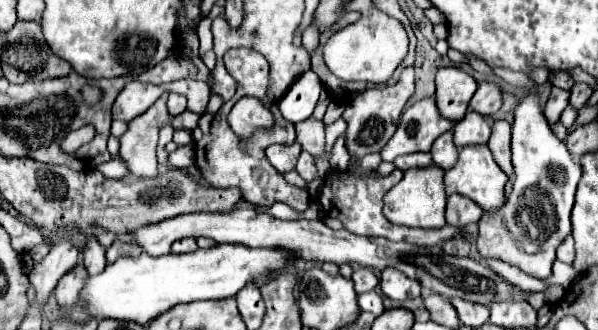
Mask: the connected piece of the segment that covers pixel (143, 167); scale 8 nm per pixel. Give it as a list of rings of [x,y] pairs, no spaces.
[[[164,92],[144,114],[136,116],[132,122],[128,122],[128,130],[120,136],[120,156],[126,160],[128,168],[132,174],[136,176],[156,176],[158,174],[158,158],[156,158],[156,144],[158,144],[158,132],[164,126],[172,126],[174,130],[178,128],[186,128],[186,130],[194,130],[198,126],[198,114],[184,110],[178,116],[172,116],[166,108],[168,102],[168,92]]]

